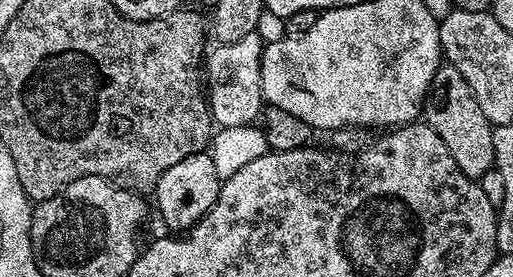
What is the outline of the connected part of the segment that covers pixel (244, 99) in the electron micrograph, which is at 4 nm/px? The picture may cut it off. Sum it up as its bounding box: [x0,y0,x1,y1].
[204,32,264,129]

